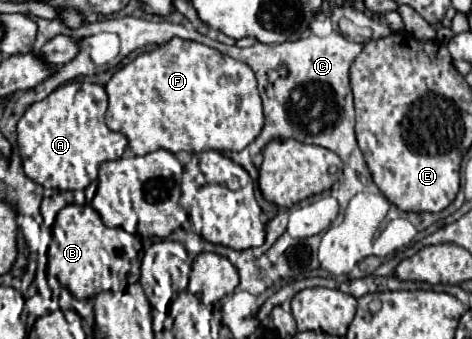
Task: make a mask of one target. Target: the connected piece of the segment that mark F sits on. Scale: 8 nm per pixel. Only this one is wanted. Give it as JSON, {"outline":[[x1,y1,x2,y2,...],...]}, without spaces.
{"outline":[[171,39,151,53,139,55,109,79,105,91,109,97,105,123,111,131,127,137,135,155,145,155,157,149,167,149,171,153,199,153,209,149,243,151,263,129,263,107,255,73,245,63,195,41]]}

